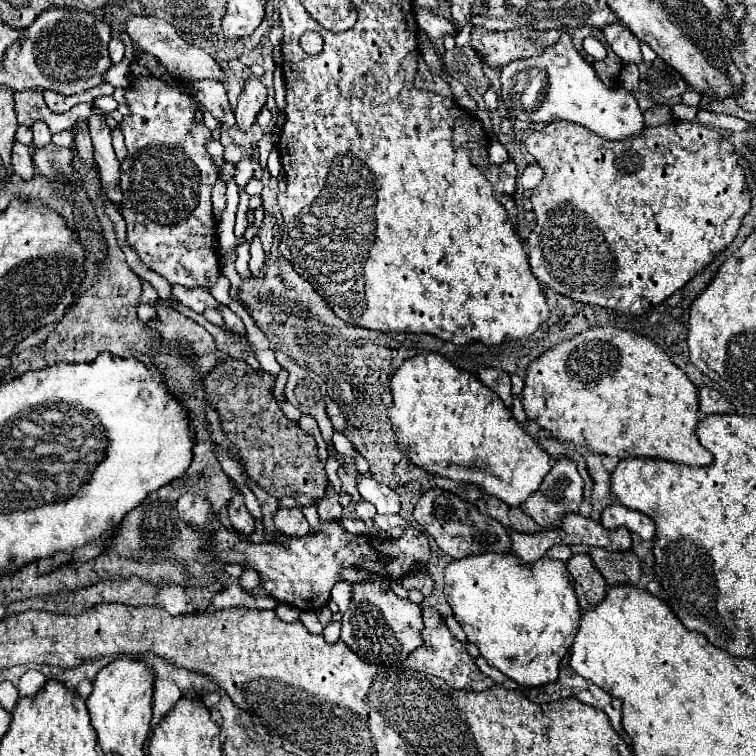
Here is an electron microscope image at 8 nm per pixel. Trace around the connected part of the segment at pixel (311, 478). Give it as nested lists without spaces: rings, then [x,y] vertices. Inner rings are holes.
[[[225,357],[201,379],[201,385],[207,403],[219,413],[221,431],[241,457],[249,479],[277,499],[295,493],[323,499],[327,487],[325,461],[319,461],[315,437],[305,433],[297,421],[289,421],[279,409],[273,397],[275,375],[253,369],[243,359]]]

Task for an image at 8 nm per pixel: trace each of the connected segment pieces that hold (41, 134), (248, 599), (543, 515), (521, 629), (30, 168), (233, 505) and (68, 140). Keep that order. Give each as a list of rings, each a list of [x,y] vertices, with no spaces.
[[[35,121],[33,123],[33,127],[37,127],[37,137],[33,139],[33,147],[37,147],[37,149],[41,149],[41,147],[45,147],[45,145],[49,145],[51,143],[51,129],[47,127],[47,123],[45,121]]]
[[[231,583],[213,595],[213,609],[229,609],[229,607],[247,607],[247,609],[275,609],[277,601],[271,597],[255,597],[249,595],[239,583]]]
[[[559,457],[555,461],[555,465],[551,467],[551,471],[545,475],[539,491],[535,491],[523,505],[521,509],[543,529],[551,529],[555,525],[559,525],[559,519],[565,513],[577,513],[579,505],[583,503],[583,479],[577,471],[577,461],[571,457]]]
[[[513,553],[472,555],[455,559],[445,567],[445,597],[455,613],[455,619],[463,627],[467,641],[479,647],[489,665],[497,667],[519,685],[537,687],[557,679],[559,663],[569,651],[579,627],[581,607],[567,571],[563,561],[553,561],[547,557],[535,563],[525,563]]]
[[[15,143],[13,147],[13,171],[23,177],[23,181],[31,181],[33,175],[35,175],[35,165],[33,165],[33,159],[31,159],[31,151],[29,147],[21,145],[21,143]]]
[[[235,491],[233,499],[227,503],[229,507],[229,519],[231,519],[231,525],[245,533],[245,535],[251,535],[253,529],[255,529],[255,523],[253,523],[253,517],[249,515],[249,511],[245,509],[245,501],[243,501],[243,495],[241,491]]]
[[[67,129],[67,131],[55,133],[55,135],[53,135],[53,143],[55,143],[55,145],[75,147],[75,137],[77,137],[77,129]]]

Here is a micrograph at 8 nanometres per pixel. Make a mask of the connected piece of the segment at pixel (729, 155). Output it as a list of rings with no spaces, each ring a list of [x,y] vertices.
[[[553,121],[545,129],[533,131],[527,137],[527,151],[535,157],[535,161],[545,171],[541,183],[533,189],[533,197],[531,197],[533,211],[537,217],[537,225],[531,231],[533,235],[529,235],[529,239],[527,239],[527,255],[529,255],[531,271],[543,285],[555,289],[557,293],[561,293],[565,297],[581,301],[581,303],[597,303],[601,307],[611,307],[611,309],[617,309],[623,313],[635,313],[635,315],[649,311],[651,307],[663,303],[679,287],[683,287],[691,277],[695,277],[717,253],[721,253],[735,239],[741,219],[751,207],[751,189],[745,183],[745,173],[739,167],[739,161],[737,161],[731,141],[727,141],[717,131],[713,131],[701,123],[673,121],[667,125],[659,125],[659,127],[645,127],[641,135],[635,135],[631,139],[607,141],[607,139],[595,135],[593,131],[589,131],[587,127],[581,127],[579,123]]]

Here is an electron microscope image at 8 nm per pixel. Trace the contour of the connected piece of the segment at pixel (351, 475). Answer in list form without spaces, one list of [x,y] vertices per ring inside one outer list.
[[[341,465],[337,471],[341,483],[343,483],[343,491],[347,491],[353,497],[353,503],[357,503],[361,499],[359,491],[357,491],[357,483],[355,483],[355,475],[357,475],[357,467],[355,465]]]

